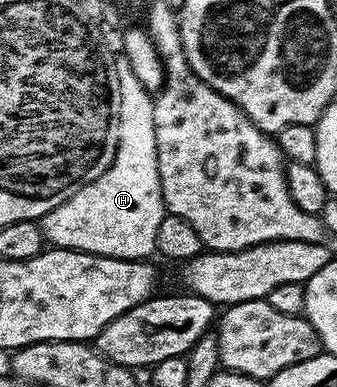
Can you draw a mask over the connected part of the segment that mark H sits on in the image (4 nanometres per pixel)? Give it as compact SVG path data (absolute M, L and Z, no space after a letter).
M120 57L115 65L118 73L118 145L114 161L102 177L77 189L65 203L46 213L39 224L52 247L144 261L156 250L158 225L162 225L166 214L158 177L158 149L154 145L153 96L135 77L130 61Z

